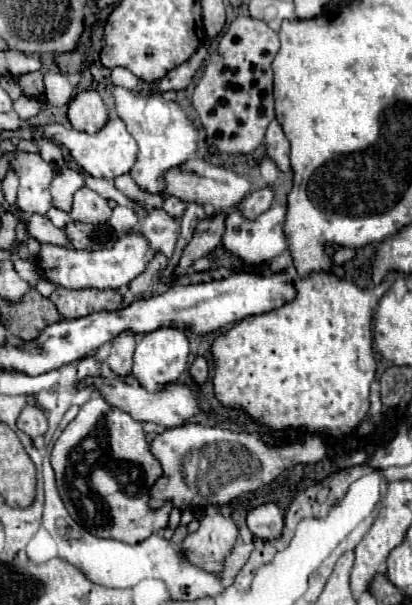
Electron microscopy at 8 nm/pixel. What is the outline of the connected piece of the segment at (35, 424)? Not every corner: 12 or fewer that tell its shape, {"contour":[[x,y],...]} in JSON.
{"contour":[[27,402],[17,426],[31,438],[47,432],[45,410]]}

